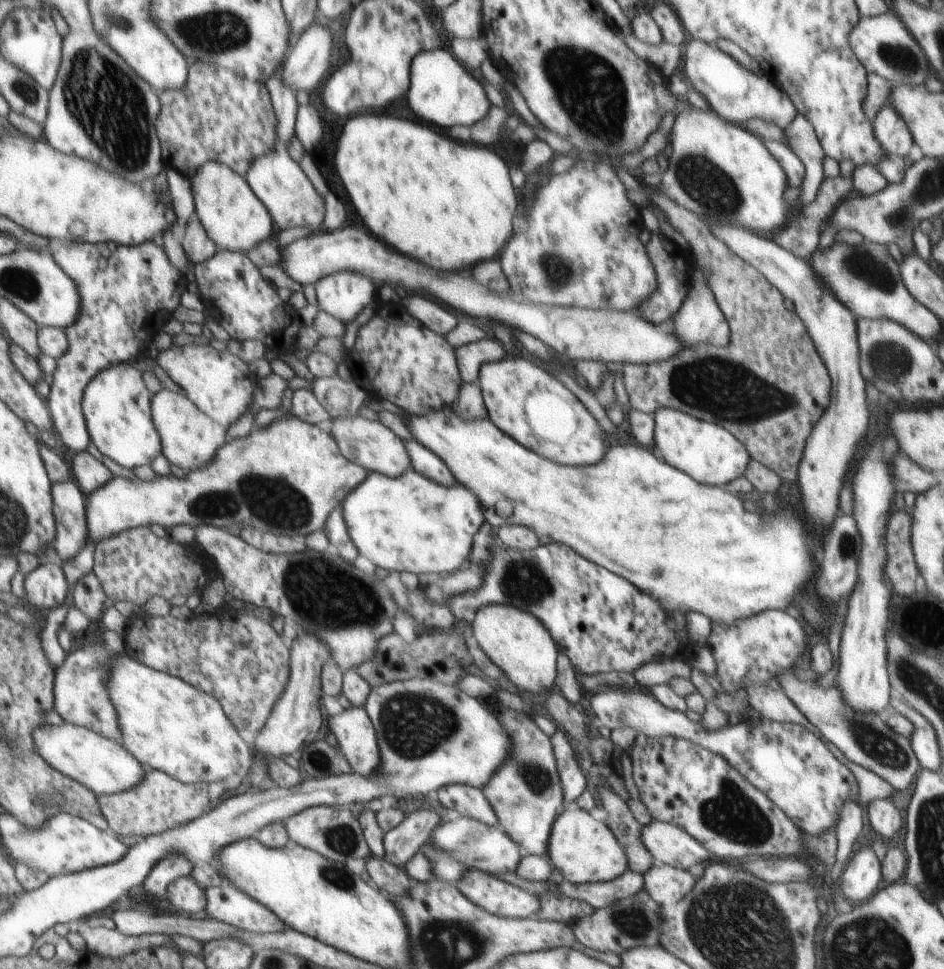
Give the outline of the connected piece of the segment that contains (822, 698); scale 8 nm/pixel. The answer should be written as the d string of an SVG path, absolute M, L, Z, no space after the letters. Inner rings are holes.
M791 668L775 677L781 691L795 708L818 730L824 740L834 749L839 749L845 762L854 762L870 770L888 782L894 790L905 790L917 772L916 756L908 738L892 731L885 721L873 713L858 713L848 707L835 686L818 688L813 681L800 682L791 673Z

